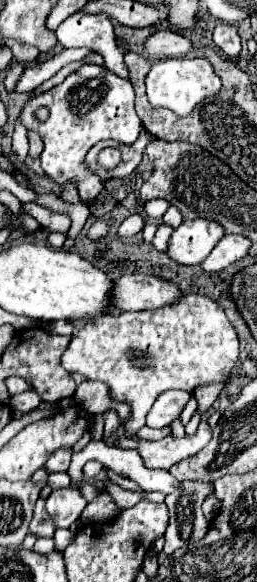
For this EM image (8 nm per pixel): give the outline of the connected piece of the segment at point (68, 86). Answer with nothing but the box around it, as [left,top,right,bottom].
[21,64,143,202]

